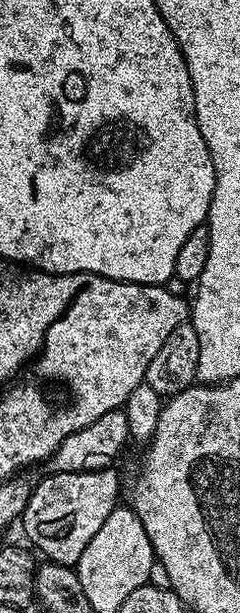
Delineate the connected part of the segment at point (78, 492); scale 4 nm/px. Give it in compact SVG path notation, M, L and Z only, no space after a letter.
M104 467L102 471L49 473L42 483L34 486L19 523L25 526L25 535L34 543L32 546L38 552L41 550L48 562L75 565L79 561L83 549L119 505L121 479L115 472L113 467Z

